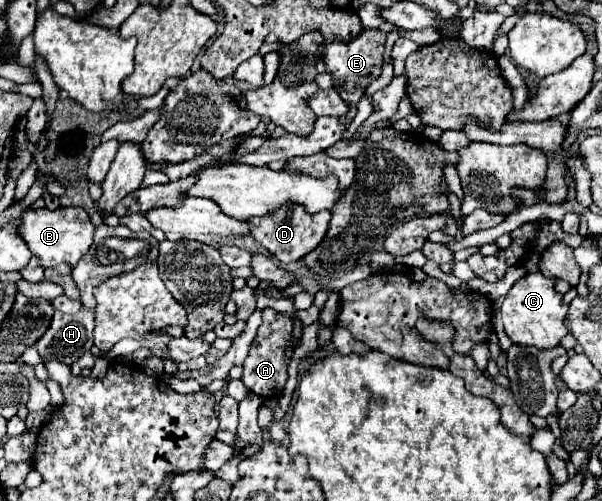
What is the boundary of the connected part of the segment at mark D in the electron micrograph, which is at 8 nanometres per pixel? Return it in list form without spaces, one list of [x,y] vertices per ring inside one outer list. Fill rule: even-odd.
[[[292,206],[292,210],[280,210],[264,218],[252,218],[248,222],[252,228],[252,238],[260,242],[274,258],[278,258],[280,262],[296,262],[304,258],[308,252],[312,252],[322,242],[324,234],[328,232],[330,216],[332,214],[328,210],[310,216],[304,212],[302,206]]]

